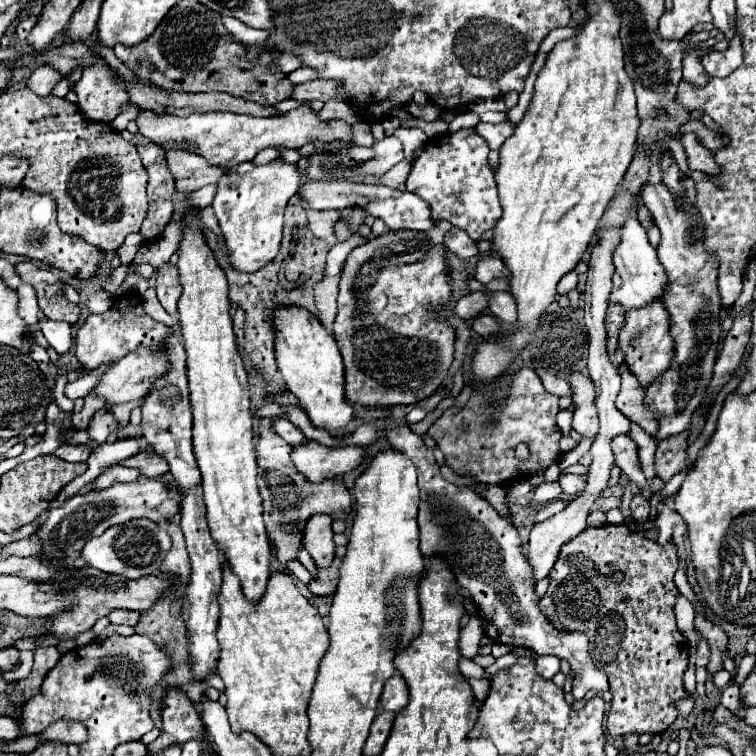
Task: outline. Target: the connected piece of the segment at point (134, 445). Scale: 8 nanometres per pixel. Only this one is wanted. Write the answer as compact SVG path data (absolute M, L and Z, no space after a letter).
M134 438L116 440L116 442L112 442L112 444L108 444L108 442L100 444L98 448L94 448L94 450L90 452L92 466L90 466L90 458L88 458L88 470L86 470L82 476L78 476L78 480L74 480L74 484L68 484L68 486L66 486L66 492L62 492L62 496L58 496L58 500L54 500L54 504L50 504L50 508L62 506L68 498L72 498L74 494L78 494L86 484L94 482L94 478L96 478L102 470L110 468L112 464L118 464L118 462L124 460L124 458L130 458L132 454L138 454L138 452L140 452L140 444L138 444L138 440L134 440Z

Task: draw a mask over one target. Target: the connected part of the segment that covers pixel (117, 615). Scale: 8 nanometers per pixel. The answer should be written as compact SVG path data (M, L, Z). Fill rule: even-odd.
M114 610L106 618L112 624L126 624L126 626L136 626L140 622L140 614L138 612L130 612L130 610Z

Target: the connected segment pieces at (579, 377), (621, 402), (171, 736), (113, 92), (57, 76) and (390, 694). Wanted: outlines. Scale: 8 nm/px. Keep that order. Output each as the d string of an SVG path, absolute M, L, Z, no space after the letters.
M572 372L568 378L568 384L572 388L572 404L574 404L574 422L572 428L582 434L582 438L592 438L596 436L596 428L598 428L598 410L594 406L596 402L596 388L592 378L586 372Z
M620 366L620 376L622 376L622 388L616 398L616 408L634 424L638 424L646 434L654 438L658 432L658 420L656 414L644 406L644 396L646 388L636 380L636 376L630 372L628 366Z
M170 688L162 696L160 712L162 712L162 732L148 746L152 754L160 754L170 744L186 744L192 738L200 742L208 742L202 718L184 690Z
M102 60L84 70L74 92L80 98L80 112L88 120L98 122L112 122L120 114L120 106L130 100L126 84L118 82L108 64Z
M44 64L44 66L40 66L40 68L36 68L36 70L32 72L32 76L28 78L28 88L30 88L34 94L38 94L38 96L48 96L50 90L52 90L60 80L62 80L62 74L60 74L56 68Z
M394 674L384 684L384 692L380 696L380 704L388 712L400 712L408 704L408 686L400 674Z

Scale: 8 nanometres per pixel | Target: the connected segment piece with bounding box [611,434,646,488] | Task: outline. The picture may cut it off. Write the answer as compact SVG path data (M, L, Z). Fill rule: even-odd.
M626 434L616 436L612 445L612 454L616 464L620 466L620 470L632 480L636 482L638 488L646 486L646 478L642 474L642 468L638 466L638 452L636 452L636 442L632 438L628 438Z

